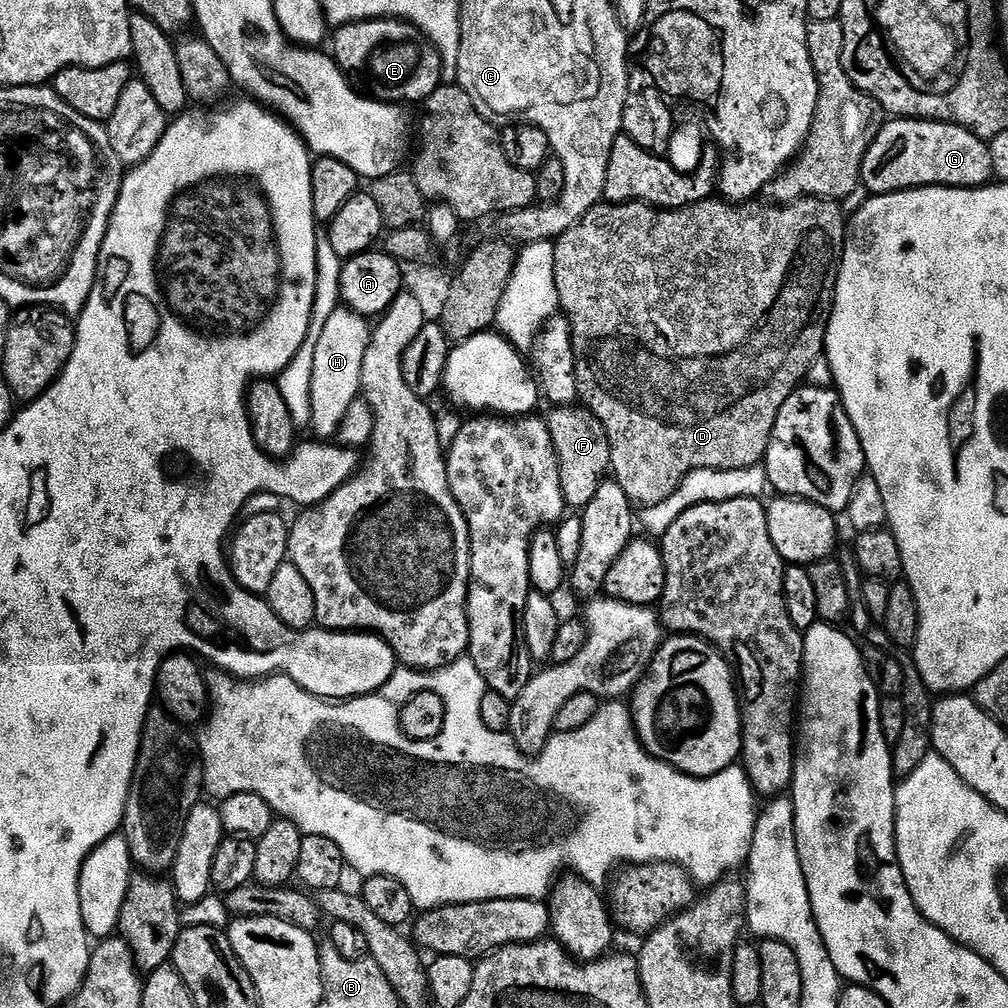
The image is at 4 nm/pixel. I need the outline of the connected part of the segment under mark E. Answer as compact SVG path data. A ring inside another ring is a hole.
M355 20L352 24L339 25L335 32L331 37L330 52L336 65L357 89L363 90L372 99L397 106L419 105L440 87L440 51L419 28L407 20Z

